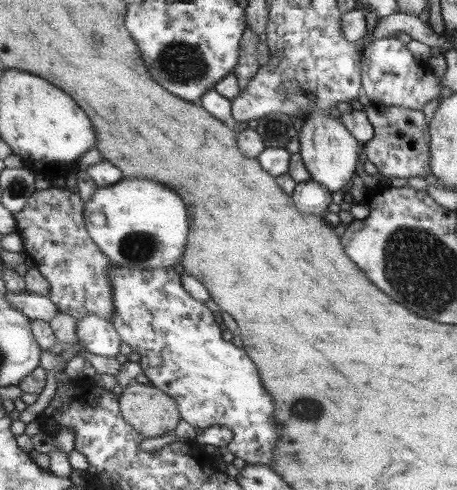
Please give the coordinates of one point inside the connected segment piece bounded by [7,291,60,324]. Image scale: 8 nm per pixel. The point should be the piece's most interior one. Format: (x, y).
(37, 306)

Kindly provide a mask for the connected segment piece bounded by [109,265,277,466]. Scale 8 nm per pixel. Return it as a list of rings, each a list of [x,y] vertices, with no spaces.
[[[118,265],[111,270],[109,277],[115,294],[113,322],[123,341],[131,347],[131,352],[140,354],[142,374],[160,392],[179,402],[183,419],[190,426],[202,429],[225,426],[232,431],[232,440],[225,446],[228,452],[248,464],[270,466],[277,441],[270,393],[264,388],[262,377],[248,354],[222,338],[222,328],[216,324],[212,312],[183,287],[182,276],[174,271],[174,267],[144,270]]]

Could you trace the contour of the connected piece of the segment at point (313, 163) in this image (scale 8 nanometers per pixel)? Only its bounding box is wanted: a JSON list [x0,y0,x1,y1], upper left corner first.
[298,113,361,194]

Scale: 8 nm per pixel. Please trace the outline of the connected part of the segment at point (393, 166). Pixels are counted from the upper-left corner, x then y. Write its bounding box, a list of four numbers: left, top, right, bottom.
[363,103,429,178]

